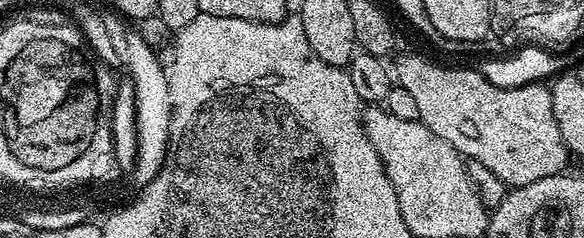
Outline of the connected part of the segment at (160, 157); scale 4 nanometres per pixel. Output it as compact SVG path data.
M132 28L125 36L123 53L128 56L128 70L130 81L136 89L136 126L137 126L137 158L134 169L137 187L149 186L158 176L162 164L166 160L168 151L168 137L170 136L170 120L172 119L172 101L165 67L160 67L157 51L151 50L142 40L139 29Z

